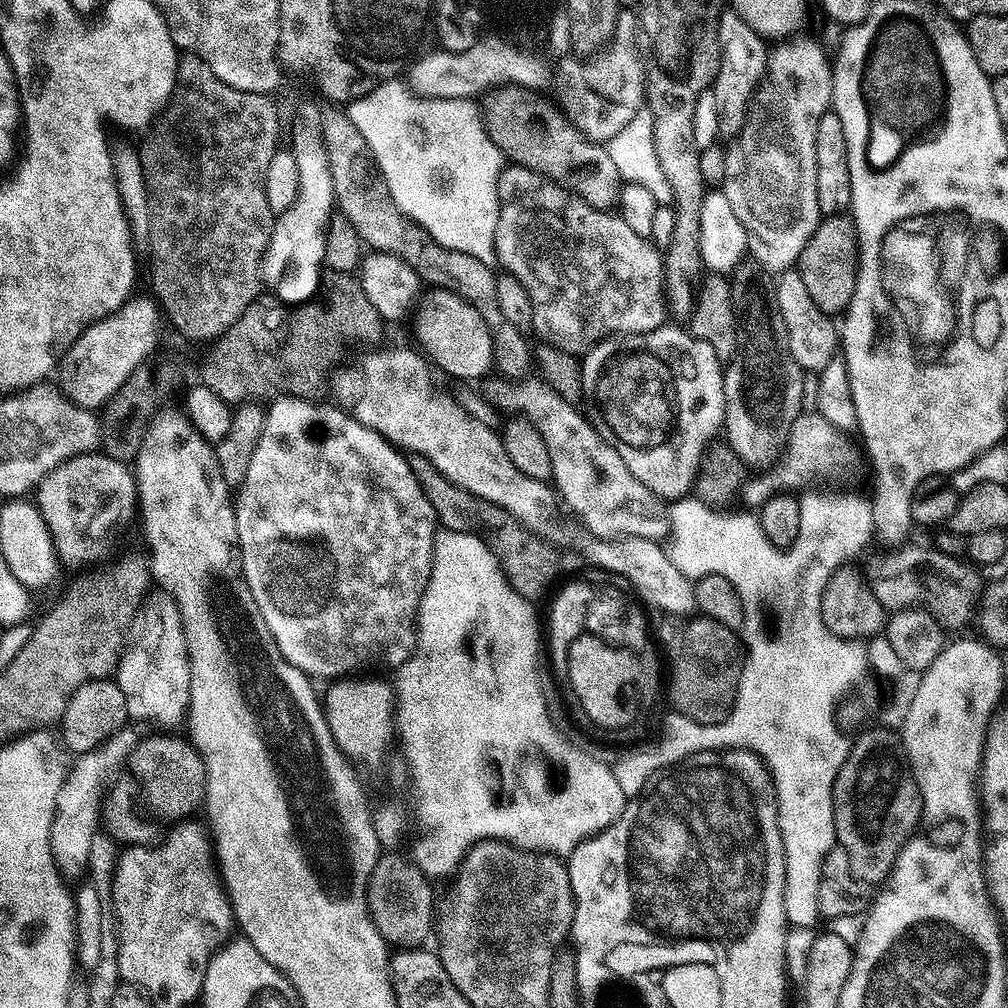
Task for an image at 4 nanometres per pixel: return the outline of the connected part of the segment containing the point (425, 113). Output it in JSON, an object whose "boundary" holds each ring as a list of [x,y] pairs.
{"boundary":[[[399,79],[377,84],[369,96],[347,105],[348,120],[363,147],[372,151],[375,167],[384,175],[386,195],[400,215],[424,229],[435,243],[450,251],[472,255],[486,265],[497,263],[494,234],[500,217],[501,197],[496,191],[498,178],[506,164],[503,152],[494,146],[484,124],[482,108],[475,99],[455,100],[420,96]]]}

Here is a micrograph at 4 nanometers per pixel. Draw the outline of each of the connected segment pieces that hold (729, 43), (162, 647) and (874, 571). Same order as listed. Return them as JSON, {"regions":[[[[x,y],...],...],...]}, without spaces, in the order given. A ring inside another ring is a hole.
{"regions":[[[[735,10],[721,11],[718,38],[720,39],[720,69],[710,90],[720,104],[721,129],[736,130],[744,123],[752,93],[764,76],[764,67],[768,65],[768,48],[765,37],[759,36]]],[[[161,595],[161,600],[145,603],[138,616],[140,637],[131,641],[130,647],[121,655],[114,673],[116,684],[122,690],[129,717],[135,720],[158,720],[162,724],[176,724],[185,719],[188,697],[192,691],[191,667],[188,664],[187,646],[183,636],[183,624],[171,596]]],[[[904,546],[893,547],[896,548],[893,552],[868,564],[866,580],[881,607],[885,610],[923,610],[944,630],[964,628],[971,620],[973,623],[982,597],[982,583],[976,573],[979,571],[971,563],[937,552],[932,546],[900,547]]]]}

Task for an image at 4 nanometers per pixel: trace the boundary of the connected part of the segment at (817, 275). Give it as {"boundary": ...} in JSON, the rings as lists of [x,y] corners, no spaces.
{"boundary":[[[848,214],[823,217],[810,242],[806,242],[798,261],[798,269],[811,298],[820,310],[829,314],[843,313],[854,298],[859,246],[856,221]]]}

